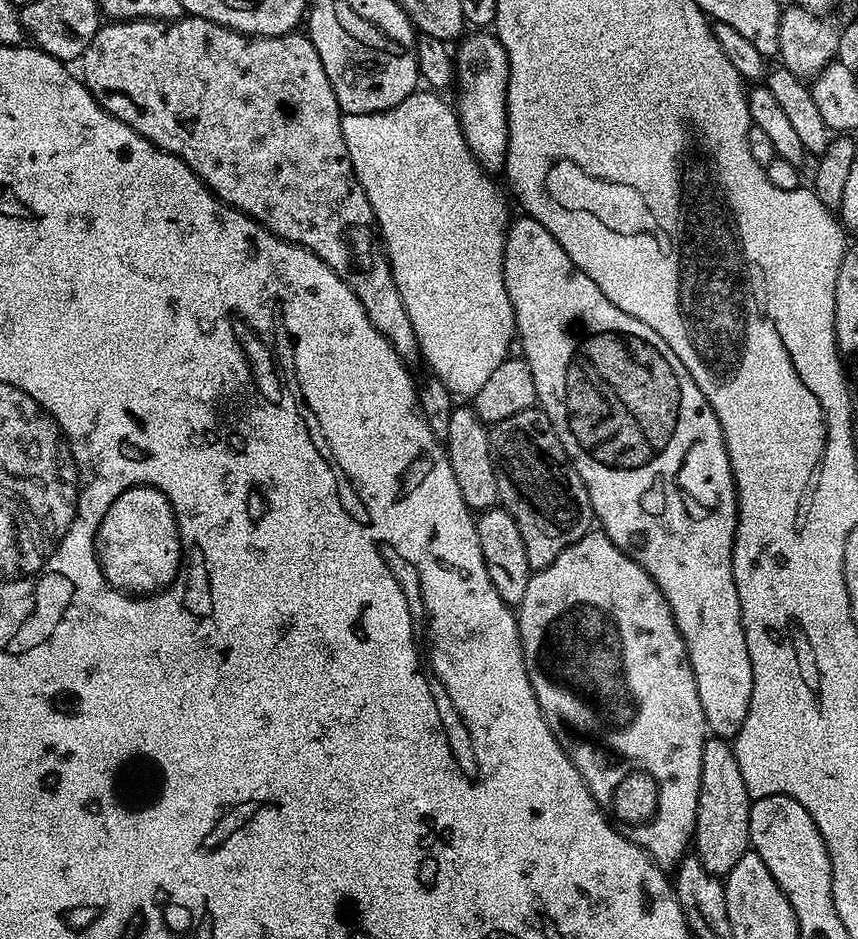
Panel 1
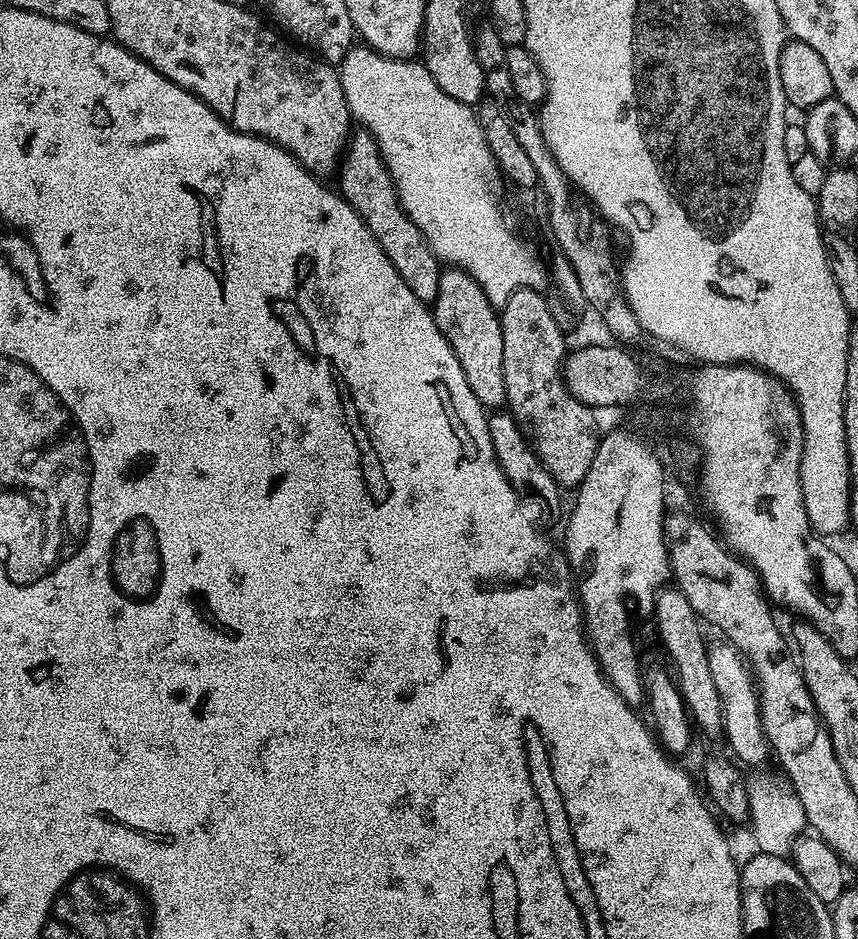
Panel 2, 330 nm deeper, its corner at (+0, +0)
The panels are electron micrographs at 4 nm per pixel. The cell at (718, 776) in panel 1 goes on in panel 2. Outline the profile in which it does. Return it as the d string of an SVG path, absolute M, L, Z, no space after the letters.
M665 586L656 596L655 616L656 628L660 631L660 640L664 643L669 658L672 659L670 664L674 669L674 679L679 685L681 698L684 700L689 717L694 721L697 729L700 727L705 732L703 733L705 737L719 737L724 731L722 702L718 698L718 689L714 687L714 678L710 674L709 645L704 644L704 636L700 633L702 624L694 606L686 602L686 594L682 594L680 588Z

